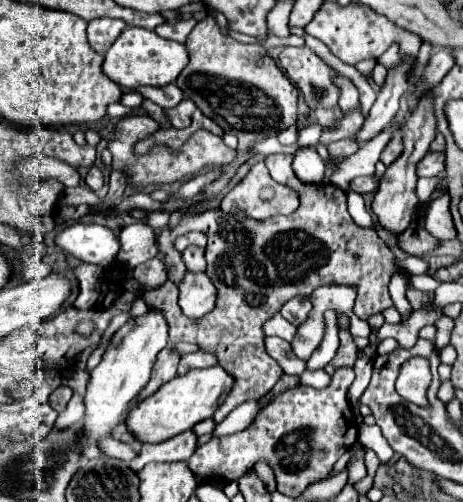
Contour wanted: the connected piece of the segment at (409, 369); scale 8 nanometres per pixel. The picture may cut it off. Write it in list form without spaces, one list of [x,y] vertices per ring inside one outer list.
[[[414,356],[414,358],[408,358],[400,366],[396,390],[404,400],[408,400],[416,406],[426,406],[428,404],[426,390],[428,390],[430,382],[432,382],[432,374],[428,360],[422,356]]]

